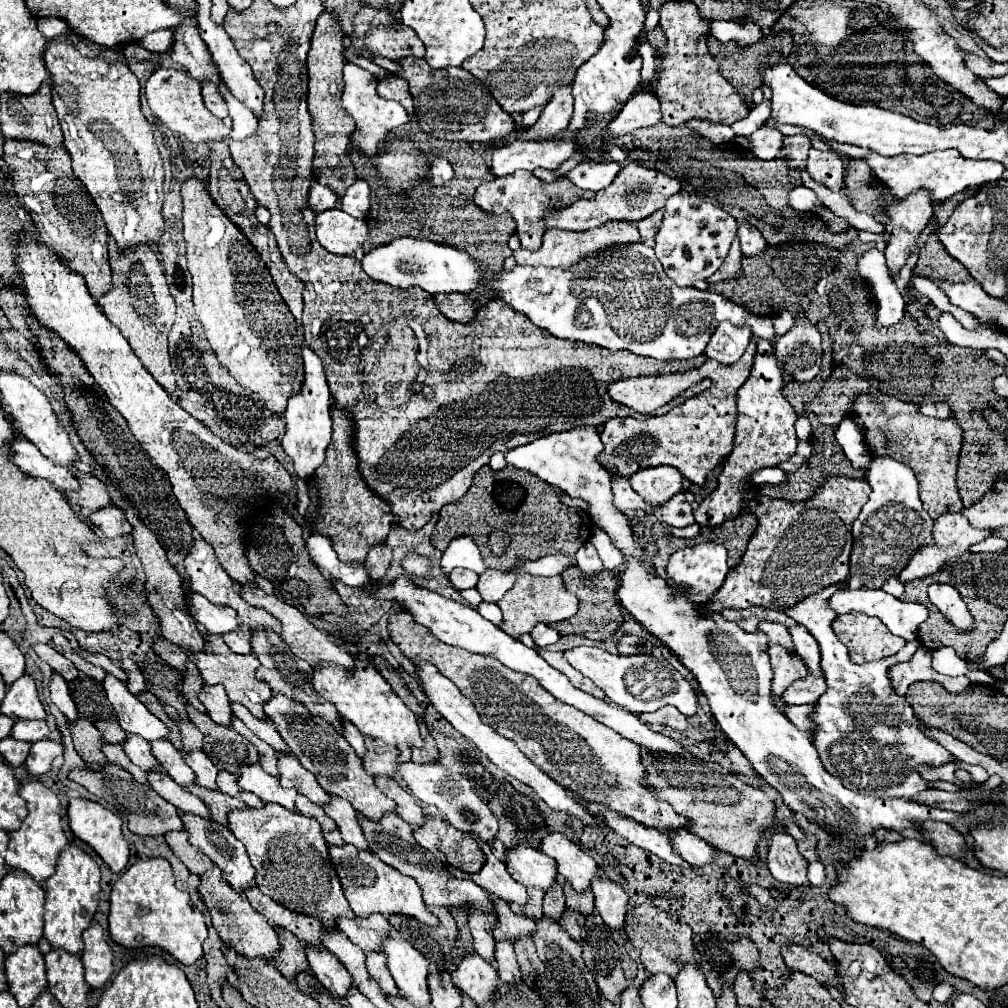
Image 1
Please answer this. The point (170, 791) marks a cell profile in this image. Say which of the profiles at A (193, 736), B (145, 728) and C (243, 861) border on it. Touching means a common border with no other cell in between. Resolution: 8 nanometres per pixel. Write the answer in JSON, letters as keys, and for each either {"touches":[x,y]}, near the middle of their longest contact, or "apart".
{"A":"apart","B":"apart","C":{"touches":[195,814]}}

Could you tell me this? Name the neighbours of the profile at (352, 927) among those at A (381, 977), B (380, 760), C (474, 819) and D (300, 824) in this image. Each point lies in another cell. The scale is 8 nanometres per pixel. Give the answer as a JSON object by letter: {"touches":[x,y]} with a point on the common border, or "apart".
{"A":{"touches":[373,950]},"B":"apart","C":"apart","D":{"touches":[343,916]}}

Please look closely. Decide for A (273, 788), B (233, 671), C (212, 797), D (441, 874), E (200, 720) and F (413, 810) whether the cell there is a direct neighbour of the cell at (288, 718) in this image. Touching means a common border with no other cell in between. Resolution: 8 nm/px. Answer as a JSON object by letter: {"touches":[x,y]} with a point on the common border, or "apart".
{"A":"apart","B":{"touches":[264,704]},"C":"apart","D":{"touches":[375,820]},"E":"apart","F":{"touches":[384,793]}}

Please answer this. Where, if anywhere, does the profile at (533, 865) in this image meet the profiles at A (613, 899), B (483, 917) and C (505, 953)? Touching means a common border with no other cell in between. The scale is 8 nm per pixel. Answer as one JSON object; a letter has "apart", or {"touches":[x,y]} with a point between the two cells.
{"A":"apart","B":"apart","C":"apart"}

